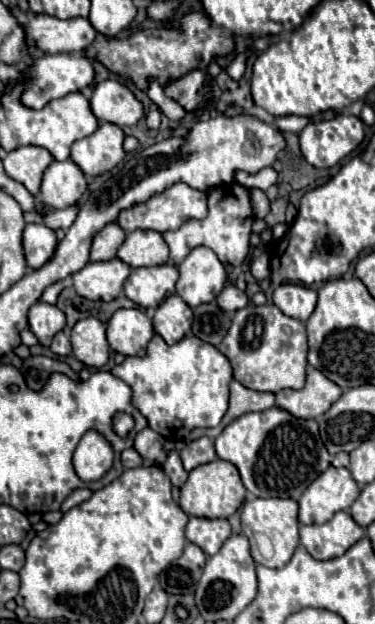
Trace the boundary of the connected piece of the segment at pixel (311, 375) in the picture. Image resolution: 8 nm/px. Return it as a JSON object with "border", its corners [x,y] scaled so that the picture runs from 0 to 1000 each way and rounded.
{"border":[[[824,587],[819,615],[803,625],[749,625],[733,631],[739,651],[787,670],[840,673],[861,667],[883,647],[909,635],[909,622]]]}

